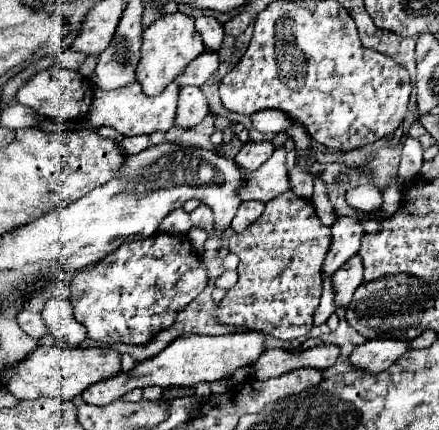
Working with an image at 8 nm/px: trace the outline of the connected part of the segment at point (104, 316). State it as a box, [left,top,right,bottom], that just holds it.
[71,236,207,344]

